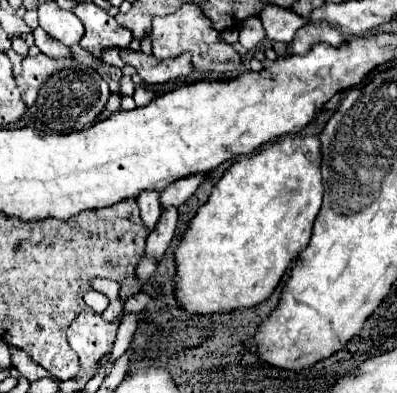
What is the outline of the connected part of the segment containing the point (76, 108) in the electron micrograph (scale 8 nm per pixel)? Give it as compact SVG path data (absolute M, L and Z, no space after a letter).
M39 54L23 60L23 72L19 74L19 86L25 86L23 98L33 118L47 124L57 132L75 132L91 126L109 98L109 86L95 68L81 68L71 58L49 58Z

